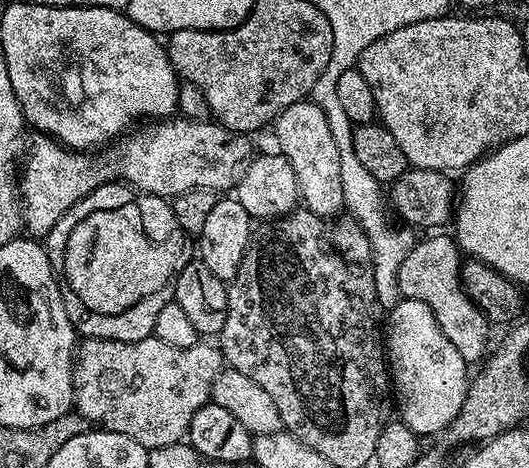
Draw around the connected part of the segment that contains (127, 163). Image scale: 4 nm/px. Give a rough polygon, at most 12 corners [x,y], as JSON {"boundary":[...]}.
{"boundary":[[168,117],[91,154],[36,134],[26,234],[47,236],[103,183],[230,192],[246,134]]}

